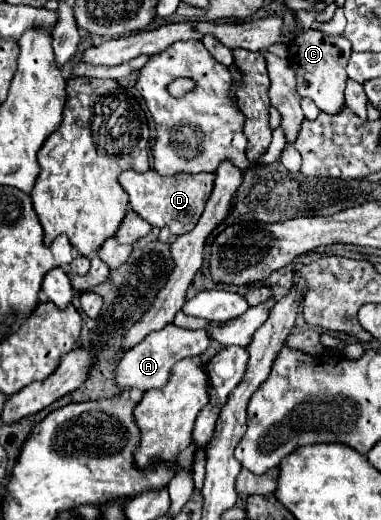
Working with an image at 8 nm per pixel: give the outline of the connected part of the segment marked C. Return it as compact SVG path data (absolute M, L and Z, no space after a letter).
M317 30L301 32L289 44L289 64L297 76L297 92L301 98L311 98L321 112L337 114L345 106L345 66L351 56L351 42L345 36L325 36Z

